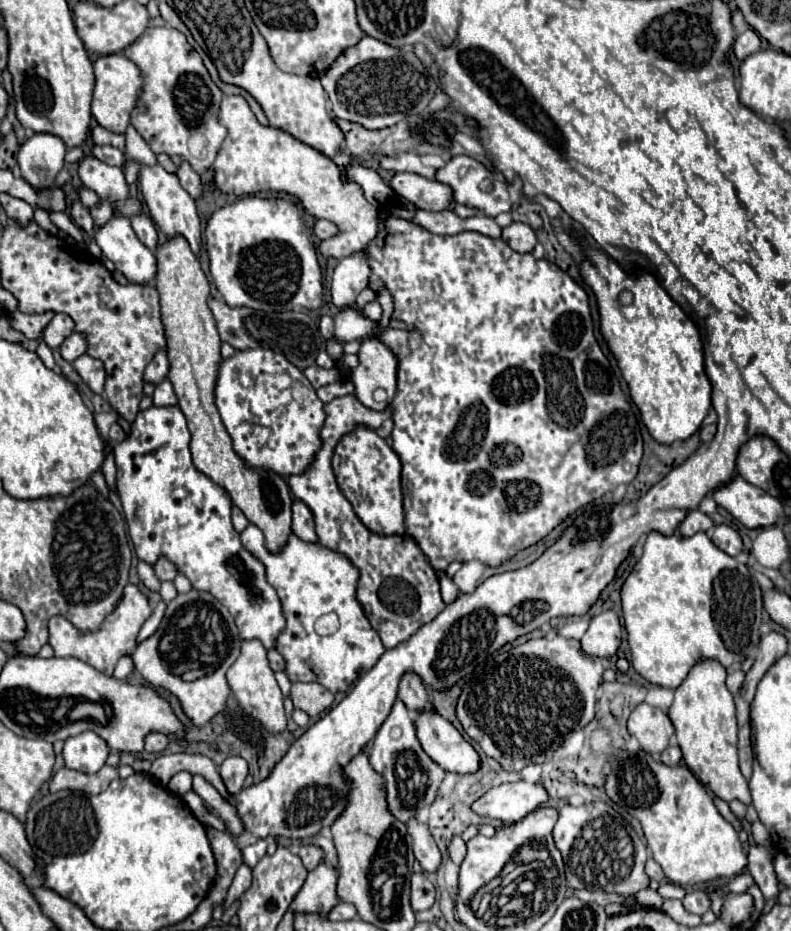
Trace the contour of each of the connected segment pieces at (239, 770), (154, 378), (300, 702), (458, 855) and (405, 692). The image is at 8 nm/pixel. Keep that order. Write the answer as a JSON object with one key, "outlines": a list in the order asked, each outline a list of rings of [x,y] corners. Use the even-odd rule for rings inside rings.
{"outlines":[[[[227,757],[219,765],[219,773],[223,777],[223,783],[231,795],[239,793],[243,789],[243,781],[247,777],[247,761],[241,757]]],[[[157,351],[153,361],[145,369],[145,381],[151,381],[151,383],[157,385],[157,383],[161,383],[167,377],[167,371],[169,371],[167,353],[165,351]]],[[[293,683],[291,699],[295,709],[305,711],[309,717],[321,715],[333,703],[333,693],[319,683]]],[[[453,837],[451,839],[451,843],[449,843],[449,847],[447,847],[447,855],[453,859],[453,863],[461,863],[463,861],[463,857],[465,857],[465,843],[463,843],[463,839],[461,837]]],[[[407,671],[399,683],[399,699],[407,705],[409,711],[421,711],[427,709],[431,697],[427,693],[427,687],[421,683],[421,679],[417,679],[413,671]]]]}

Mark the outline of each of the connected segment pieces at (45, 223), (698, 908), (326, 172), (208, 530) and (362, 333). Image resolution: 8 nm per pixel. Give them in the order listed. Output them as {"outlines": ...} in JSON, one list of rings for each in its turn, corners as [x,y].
{"outlines":[[[[35,209],[35,223],[37,223],[41,229],[49,231],[49,233],[57,233],[57,231],[59,231],[59,229],[51,223],[49,213],[47,213],[45,209]]],[[[693,891],[693,893],[685,895],[683,905],[687,911],[691,911],[695,915],[705,915],[711,909],[711,899],[705,891]]],[[[225,95],[217,119],[227,127],[227,137],[213,163],[213,183],[219,191],[237,197],[257,195],[269,189],[293,195],[309,215],[337,225],[339,233],[321,241],[317,247],[319,255],[325,259],[345,259],[355,251],[361,251],[377,235],[377,207],[363,197],[359,185],[341,181],[341,171],[329,157],[281,129],[263,127],[243,97]]],[[[151,407],[151,409],[145,409],[145,411],[141,411],[137,415],[135,425],[131,425],[131,435],[113,449],[115,465],[117,465],[117,493],[119,493],[121,503],[123,503],[123,511],[125,511],[125,519],[127,519],[131,541],[135,537],[135,553],[137,553],[139,561],[145,561],[149,565],[155,565],[157,559],[161,559],[161,557],[169,559],[177,567],[177,571],[183,573],[193,583],[193,587],[197,591],[211,593],[221,605],[227,607],[227,611],[233,615],[233,619],[237,623],[241,639],[245,639],[245,637],[257,637],[267,651],[275,649],[277,647],[277,635],[281,635],[281,631],[285,629],[285,617],[281,615],[281,601],[277,599],[277,591],[273,591],[273,585],[265,579],[265,565],[241,545],[239,533],[231,525],[231,499],[229,499],[229,495],[219,485],[215,485],[209,477],[205,477],[201,471],[195,469],[195,465],[191,461],[191,453],[189,453],[189,439],[191,439],[191,435],[189,435],[189,429],[187,429],[187,421],[185,421],[185,415],[181,413],[179,407],[163,407],[163,409],[161,407],[159,409]]],[[[341,309],[335,317],[335,337],[339,341],[363,341],[377,331],[377,323],[369,321],[359,309]]]]}

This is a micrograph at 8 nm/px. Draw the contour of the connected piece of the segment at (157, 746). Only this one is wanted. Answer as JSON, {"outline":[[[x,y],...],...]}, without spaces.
{"outline":[[[151,733],[145,737],[145,751],[147,753],[163,753],[169,745],[169,739],[161,733]]]}

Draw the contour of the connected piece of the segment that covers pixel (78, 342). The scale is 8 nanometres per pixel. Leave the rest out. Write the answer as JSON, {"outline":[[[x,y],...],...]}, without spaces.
{"outline":[[[71,333],[71,335],[63,341],[63,345],[59,347],[61,357],[63,357],[65,361],[69,361],[69,363],[73,363],[73,361],[75,361],[77,357],[81,357],[85,351],[87,351],[87,341],[85,341],[85,337],[79,335],[79,333]]]}

